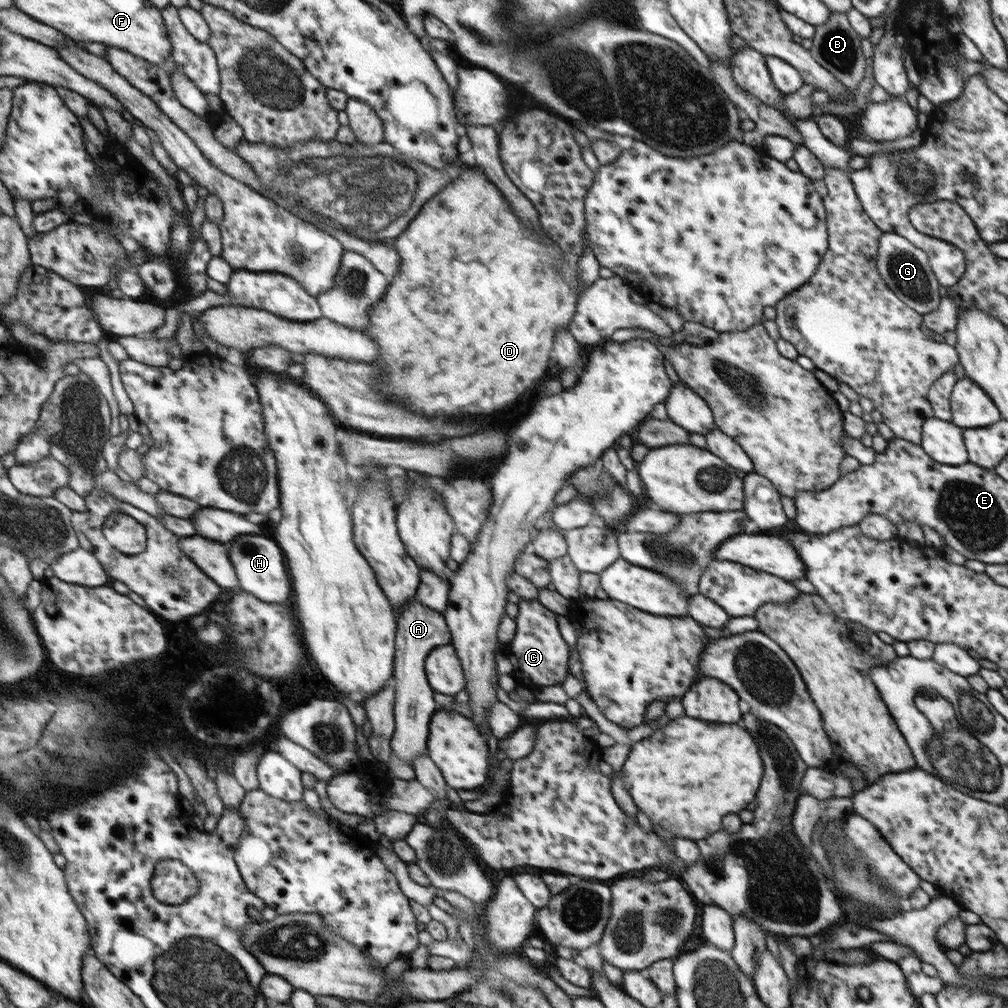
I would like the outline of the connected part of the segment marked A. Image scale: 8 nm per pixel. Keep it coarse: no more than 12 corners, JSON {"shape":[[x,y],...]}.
{"shape":[[412,597],[398,615],[391,752],[428,750],[439,706],[425,671],[450,644],[444,614]]}

